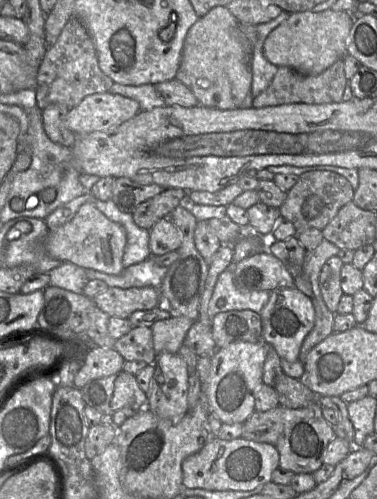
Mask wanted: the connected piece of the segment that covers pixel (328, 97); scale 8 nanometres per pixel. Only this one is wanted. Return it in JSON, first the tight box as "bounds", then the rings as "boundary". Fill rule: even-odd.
{"bounds":[252,60,348,108],"boundary":[[[338,60],[324,72],[315,76],[300,74],[289,67],[278,67],[269,86],[253,98],[252,107],[262,108],[283,104],[326,104],[343,102],[348,80],[345,76],[344,60]]]}

